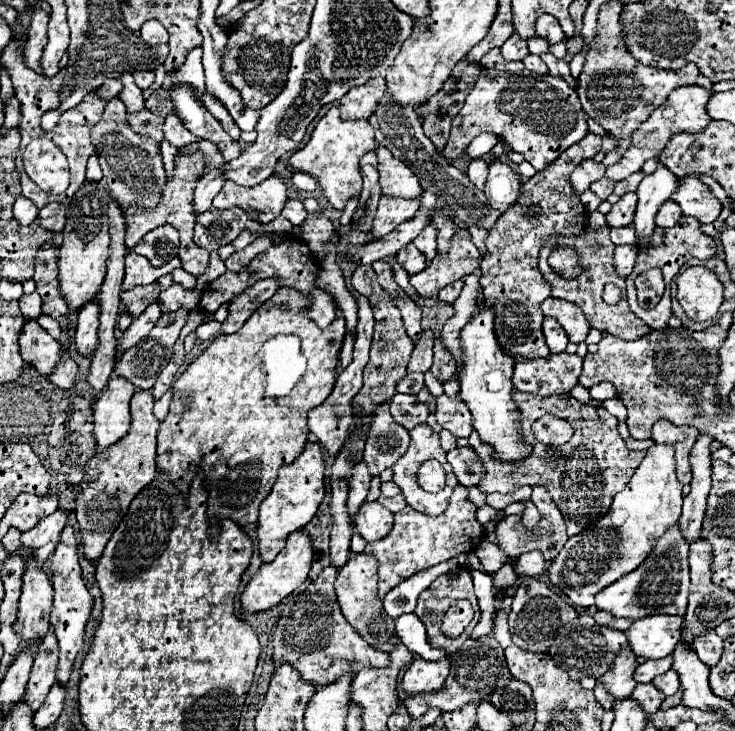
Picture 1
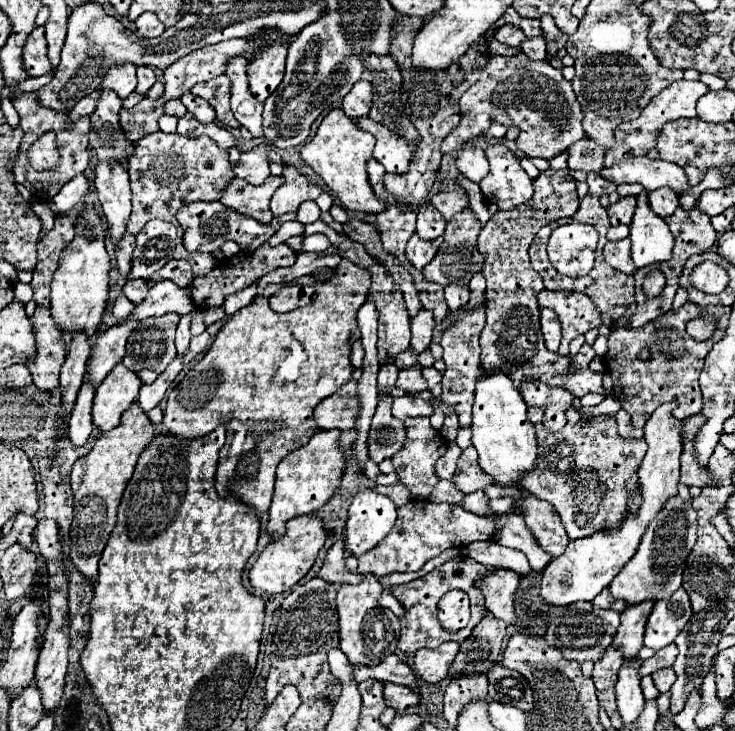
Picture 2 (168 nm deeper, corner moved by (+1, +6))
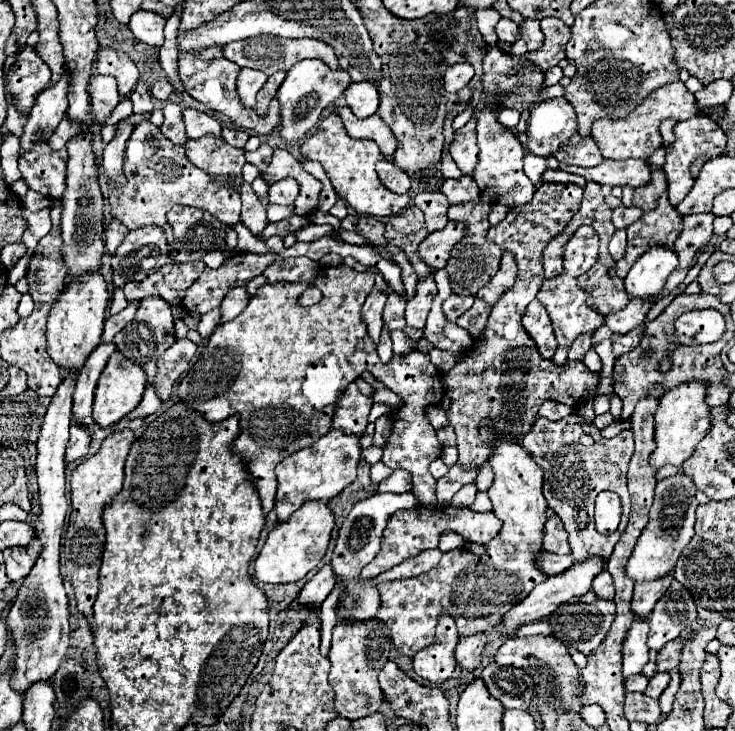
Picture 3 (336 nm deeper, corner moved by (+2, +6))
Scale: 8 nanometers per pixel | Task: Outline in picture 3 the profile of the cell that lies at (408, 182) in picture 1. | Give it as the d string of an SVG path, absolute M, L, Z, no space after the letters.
M348 106L340 108L338 112L342 116L342 122L350 122L348 124L348 136L352 138L368 138L368 140L374 140L378 146L380 146L380 152L384 158L390 158L396 148L398 148L398 140L396 136L392 134L392 130L384 124L384 120L374 114L374 116L368 116L368 118L356 118Z

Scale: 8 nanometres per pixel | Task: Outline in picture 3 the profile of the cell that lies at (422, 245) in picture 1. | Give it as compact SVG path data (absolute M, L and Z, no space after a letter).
M420 192L414 196L414 204L424 212L428 232L442 230L448 224L448 202L444 200L442 192Z

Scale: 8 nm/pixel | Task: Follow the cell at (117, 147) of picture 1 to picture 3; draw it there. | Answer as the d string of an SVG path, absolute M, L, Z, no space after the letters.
M96 74L96 76L92 76L92 80L88 84L88 94L90 94L94 124L104 126L106 118L112 114L112 110L120 102L120 94L116 90L116 80L112 76Z

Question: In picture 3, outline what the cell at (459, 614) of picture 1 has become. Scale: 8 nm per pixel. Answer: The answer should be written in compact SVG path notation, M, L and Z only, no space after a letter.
M442 614L436 626L436 642L428 644L414 656L414 672L432 684L442 684L456 670L456 644L456 622L450 614Z

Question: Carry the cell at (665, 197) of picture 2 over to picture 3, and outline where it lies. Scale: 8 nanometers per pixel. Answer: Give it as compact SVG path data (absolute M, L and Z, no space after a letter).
M656 168L656 176L652 176L652 184L646 184L644 188L636 188L634 190L634 206L638 206L644 212L650 212L652 208L656 208L658 198L668 190L666 184L666 176L660 168Z

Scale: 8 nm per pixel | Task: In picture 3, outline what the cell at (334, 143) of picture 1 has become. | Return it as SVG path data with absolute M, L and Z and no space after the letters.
M330 114L324 120L318 122L314 134L310 134L302 146L300 152L306 160L316 160L322 164L324 172L328 174L336 194L340 198L344 198L348 202L348 206L354 208L354 212L358 214L366 214L366 216L376 216L376 218L384 218L384 216L394 216L400 210L404 210L410 204L410 196L398 196L390 190L386 190L382 186L382 182L376 176L374 164L378 160L382 160L380 150L376 148L376 144L372 140L354 140L344 132L344 124L340 120L338 114Z

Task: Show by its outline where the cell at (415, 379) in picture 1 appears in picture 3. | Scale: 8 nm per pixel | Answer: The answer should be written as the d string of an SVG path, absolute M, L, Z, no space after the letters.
M400 330L392 332L392 342L394 342L394 352L396 354L410 354L410 352L414 352L418 348L418 344Z

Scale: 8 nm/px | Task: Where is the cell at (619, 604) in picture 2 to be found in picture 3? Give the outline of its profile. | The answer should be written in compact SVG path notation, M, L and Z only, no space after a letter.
M604 570L600 576L596 576L594 584L592 584L592 592L598 596L598 598L604 598L604 600L612 600L614 598L614 586L612 586L612 576Z

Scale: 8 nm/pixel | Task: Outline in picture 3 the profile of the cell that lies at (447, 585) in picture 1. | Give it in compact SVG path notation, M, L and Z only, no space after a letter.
M492 418L482 420L480 438L492 446L488 464L494 472L494 482L488 490L488 496L494 504L494 514L502 516L504 524L502 524L502 530L494 536L494 540L490 540L490 544L486 544L488 556L482 556L482 558L468 556L468 552L464 552L462 548L450 550L442 556L440 564L434 566L426 574L420 574L420 576L408 578L408 580L378 584L378 592L382 596L382 606L380 606L380 612L376 614L376 618L384 620L386 626L392 630L392 642L398 648L398 652L404 656L414 656L420 648L424 648L426 644L430 644L434 640L434 628L436 628L436 618L440 616L440 610L444 610L456 618L460 636L474 636L478 632L488 632L490 628L494 628L504 618L504 614L510 610L512 604L524 600L524 596L528 596L536 584L546 580L546 576L534 566L534 552L542 548L540 536L544 530L544 520L550 514L546 498L542 494L542 468L534 462L532 454L522 446L522 442L518 442L510 436L504 436L500 432L494 432L492 424L494 424Z

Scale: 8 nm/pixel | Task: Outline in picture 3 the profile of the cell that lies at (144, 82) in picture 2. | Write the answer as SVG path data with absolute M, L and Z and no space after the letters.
M138 82L134 92L132 92L132 104L134 104L134 112L152 112L154 104L152 104L152 96L148 92L148 86L144 82Z

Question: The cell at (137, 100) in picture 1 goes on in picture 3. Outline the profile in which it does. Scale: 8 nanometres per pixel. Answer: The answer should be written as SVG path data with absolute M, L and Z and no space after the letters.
M100 48L96 70L98 70L98 74L108 74L118 80L120 96L128 96L140 78L138 68L132 62L132 58L124 52L116 52L112 48Z

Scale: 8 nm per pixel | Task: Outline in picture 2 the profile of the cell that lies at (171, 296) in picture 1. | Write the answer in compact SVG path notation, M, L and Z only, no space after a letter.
M163 280L147 292L145 300L135 306L135 310L129 314L129 318L143 320L149 316L163 316L169 312L185 316L193 310L195 308L193 308L191 298L181 288L177 288L173 282Z

